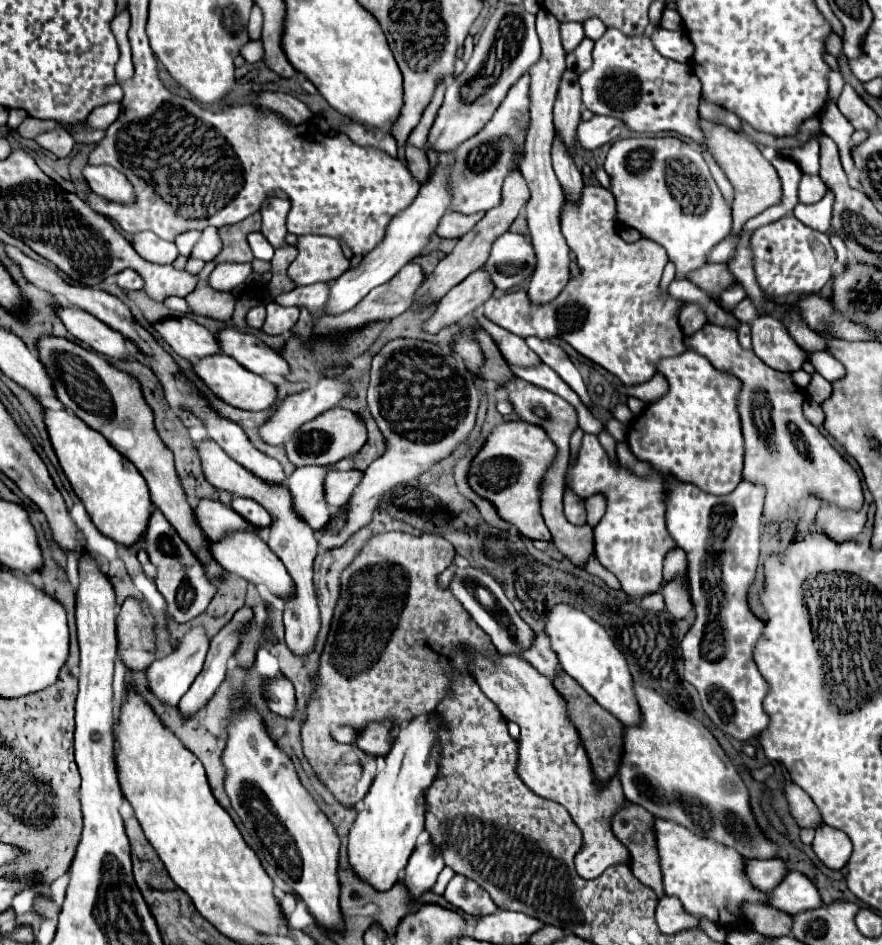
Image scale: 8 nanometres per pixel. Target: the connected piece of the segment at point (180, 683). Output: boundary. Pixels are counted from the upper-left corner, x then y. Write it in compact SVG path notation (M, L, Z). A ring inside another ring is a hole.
M195 626L191 630L187 630L187 634L181 638L179 646L169 654L165 656L163 660L155 660L151 664L151 668L147 670L147 676L149 676L149 686L151 690L167 704L177 704L181 700L181 696L189 690L189 686L193 684L193 680L199 676L199 672L203 670L203 662L205 662L205 656L207 656L207 650L209 650L209 634L205 632L203 626Z

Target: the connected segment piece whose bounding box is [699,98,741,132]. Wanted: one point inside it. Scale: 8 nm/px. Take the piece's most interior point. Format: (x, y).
(712, 112)

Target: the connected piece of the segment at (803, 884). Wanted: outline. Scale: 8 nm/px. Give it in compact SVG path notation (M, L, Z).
M791 870L783 876L779 886L771 890L769 906L793 916L795 912L819 908L821 900L815 884L801 872Z

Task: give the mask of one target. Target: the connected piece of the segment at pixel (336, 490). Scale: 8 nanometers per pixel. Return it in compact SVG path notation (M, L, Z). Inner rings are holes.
M333 470L327 472L323 478L323 490L325 490L325 500L331 508L331 512L335 512L337 508L345 506L353 488L359 484L359 480L363 478L363 472L359 470Z

